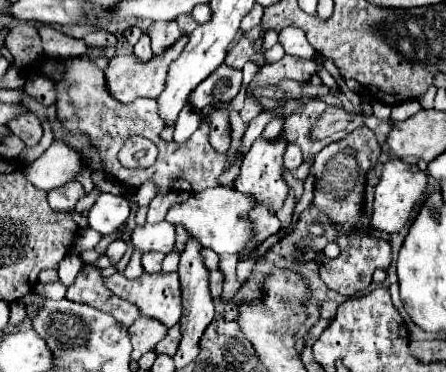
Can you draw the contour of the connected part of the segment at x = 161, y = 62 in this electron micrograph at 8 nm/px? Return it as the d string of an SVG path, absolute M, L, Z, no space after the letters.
M182 35L176 41L176 45L164 49L164 53L154 55L148 61L136 61L136 55L128 55L128 57L116 55L116 57L112 57L110 63L108 63L108 69L104 71L110 93L118 101L122 101L122 103L132 103L138 97L158 97L164 91L164 81L166 81L166 75L168 75L168 65L182 53L186 43L188 43L188 35Z

